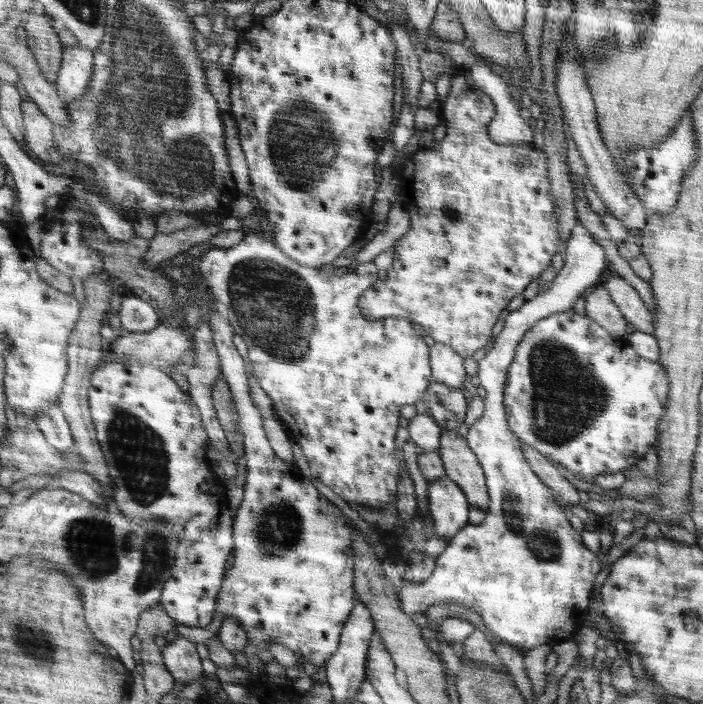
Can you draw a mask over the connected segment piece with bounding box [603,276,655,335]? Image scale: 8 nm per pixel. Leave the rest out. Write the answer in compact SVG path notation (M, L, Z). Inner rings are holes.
M608 276L603 284L630 324L634 324L638 331L651 335L655 333L653 314L627 280L620 276Z

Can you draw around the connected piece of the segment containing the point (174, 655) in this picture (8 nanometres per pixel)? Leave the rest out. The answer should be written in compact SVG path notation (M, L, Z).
M180 636L175 642L166 644L161 649L163 663L170 675L175 680L180 680L182 684L197 684L203 675L200 656L196 652L196 643L190 642L186 638Z

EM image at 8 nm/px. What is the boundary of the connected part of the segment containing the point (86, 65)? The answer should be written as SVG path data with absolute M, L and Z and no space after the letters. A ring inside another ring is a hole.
M74 45L62 50L61 67L53 86L58 96L66 103L85 95L93 73L94 52L86 47Z

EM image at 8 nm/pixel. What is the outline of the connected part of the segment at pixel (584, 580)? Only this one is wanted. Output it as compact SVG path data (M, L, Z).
M579 220L571 229L570 238L566 243L568 252L564 267L555 275L550 288L544 292L534 292L505 314L498 336L494 339L494 346L485 354L483 360L478 362L477 375L481 382L479 386L486 390L485 409L482 416L469 427L466 440L485 471L490 493L490 506L487 508L486 518L481 524L463 528L458 531L458 536L454 535L449 539L447 547L437 557L437 566L428 579L418 584L404 583L398 589L400 609L408 617L424 614L430 606L443 603L458 604L480 615L486 628L498 637L502 644L515 645L526 651L540 645L548 645L550 640L555 642L554 638L572 639L572 634L580 630L580 626L584 626L584 621L587 621L586 608L590 602L590 590L596 575L600 572L596 556L586 548L580 533L572 528L564 508L555 502L553 489L546 486L524 460L521 442L509 427L503 403L509 367L513 364L515 352L523 336L542 318L557 312L573 310L576 300L582 298L586 288L599 283L600 274L605 270L607 260L602 246Z

